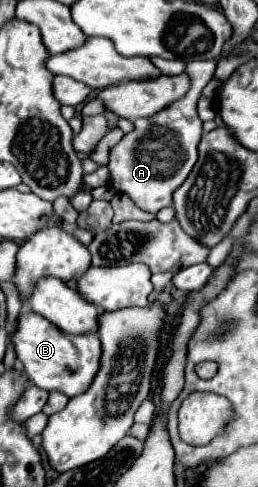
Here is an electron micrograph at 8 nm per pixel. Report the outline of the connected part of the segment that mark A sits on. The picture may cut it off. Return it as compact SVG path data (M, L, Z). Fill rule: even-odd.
M190 61L186 65L186 73L192 81L188 95L162 109L154 117L136 119L136 129L130 135L124 135L122 141L110 149L110 187L132 197L140 209L158 213L160 209L172 205L174 191L186 181L196 165L198 143L202 137L202 121L196 113L196 101L206 83L212 79L214 69L214 61Z

